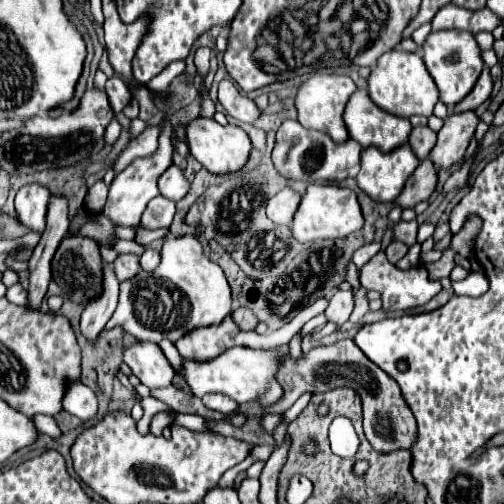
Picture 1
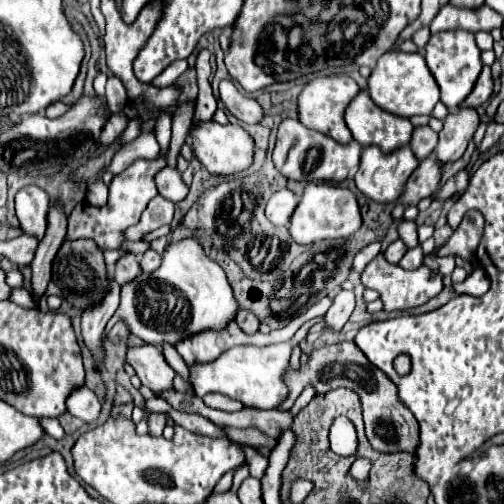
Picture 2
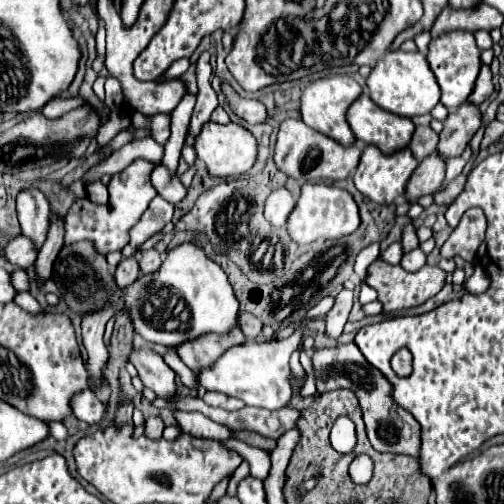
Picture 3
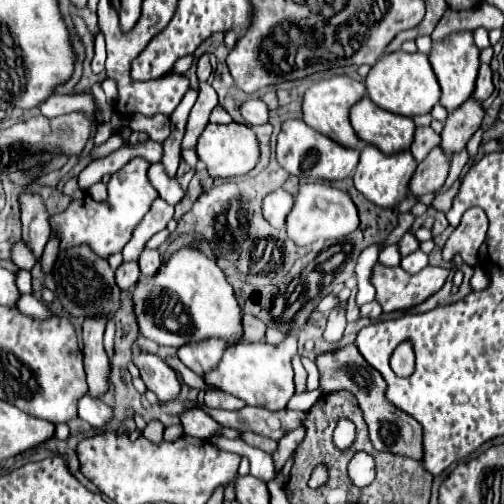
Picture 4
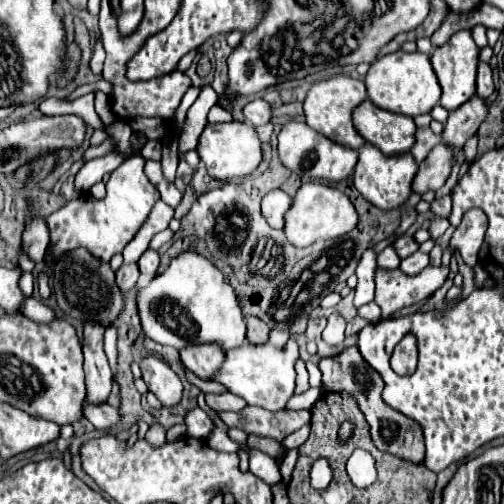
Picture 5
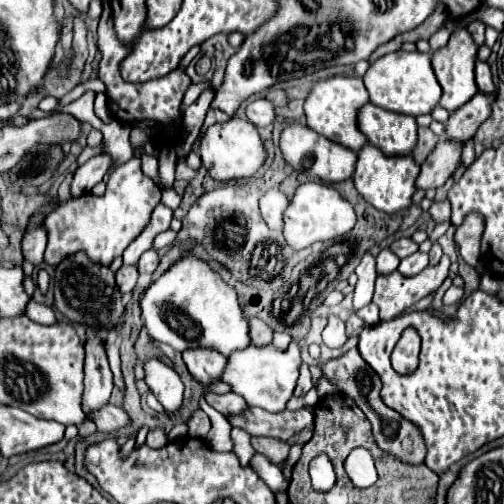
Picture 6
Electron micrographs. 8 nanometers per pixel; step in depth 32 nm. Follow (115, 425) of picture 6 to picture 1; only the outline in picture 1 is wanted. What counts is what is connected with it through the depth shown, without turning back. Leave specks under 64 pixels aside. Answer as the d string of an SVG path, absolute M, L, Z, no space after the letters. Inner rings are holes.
M78 380L66 382L66 392L64 392L62 404L64 404L66 412L78 416L80 420L90 420L98 410L96 394Z

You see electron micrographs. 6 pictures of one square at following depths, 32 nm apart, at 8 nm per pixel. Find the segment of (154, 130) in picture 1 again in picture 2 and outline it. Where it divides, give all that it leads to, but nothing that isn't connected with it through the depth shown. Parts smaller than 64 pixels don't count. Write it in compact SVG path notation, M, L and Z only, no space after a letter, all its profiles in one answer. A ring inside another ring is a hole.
M154 130L140 134L136 140L122 146L122 150L112 158L110 166L106 168L112 174L120 174L124 168L128 168L136 158L156 158L158 156L158 142Z

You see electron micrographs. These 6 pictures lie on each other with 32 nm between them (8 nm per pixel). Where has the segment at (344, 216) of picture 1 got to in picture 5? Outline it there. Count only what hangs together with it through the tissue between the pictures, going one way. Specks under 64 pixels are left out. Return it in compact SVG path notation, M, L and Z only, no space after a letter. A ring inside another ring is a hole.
M306 182L298 188L292 208L286 212L286 238L296 248L304 248L304 246L314 244L316 240L340 238L340 236L352 232L356 228L356 224L358 224L356 208L344 192L340 192L338 188L320 184L320 182Z

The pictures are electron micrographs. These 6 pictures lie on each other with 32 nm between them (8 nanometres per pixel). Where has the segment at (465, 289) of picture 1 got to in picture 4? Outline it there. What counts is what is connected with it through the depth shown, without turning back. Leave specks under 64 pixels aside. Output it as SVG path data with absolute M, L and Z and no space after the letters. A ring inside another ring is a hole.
M476 266L476 272L474 272L474 276L470 278L470 288L472 288L474 292L480 292L480 290L486 290L488 284L490 284L488 274L484 272L482 266Z

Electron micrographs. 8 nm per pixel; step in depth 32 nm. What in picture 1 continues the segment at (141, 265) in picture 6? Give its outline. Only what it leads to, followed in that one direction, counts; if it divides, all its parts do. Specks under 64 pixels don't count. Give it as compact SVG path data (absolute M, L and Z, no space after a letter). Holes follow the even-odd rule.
M146 248L144 254L140 256L140 264L142 264L142 268L144 268L146 272L152 272L152 270L160 264L160 252L156 252L156 250L152 250L152 248Z

